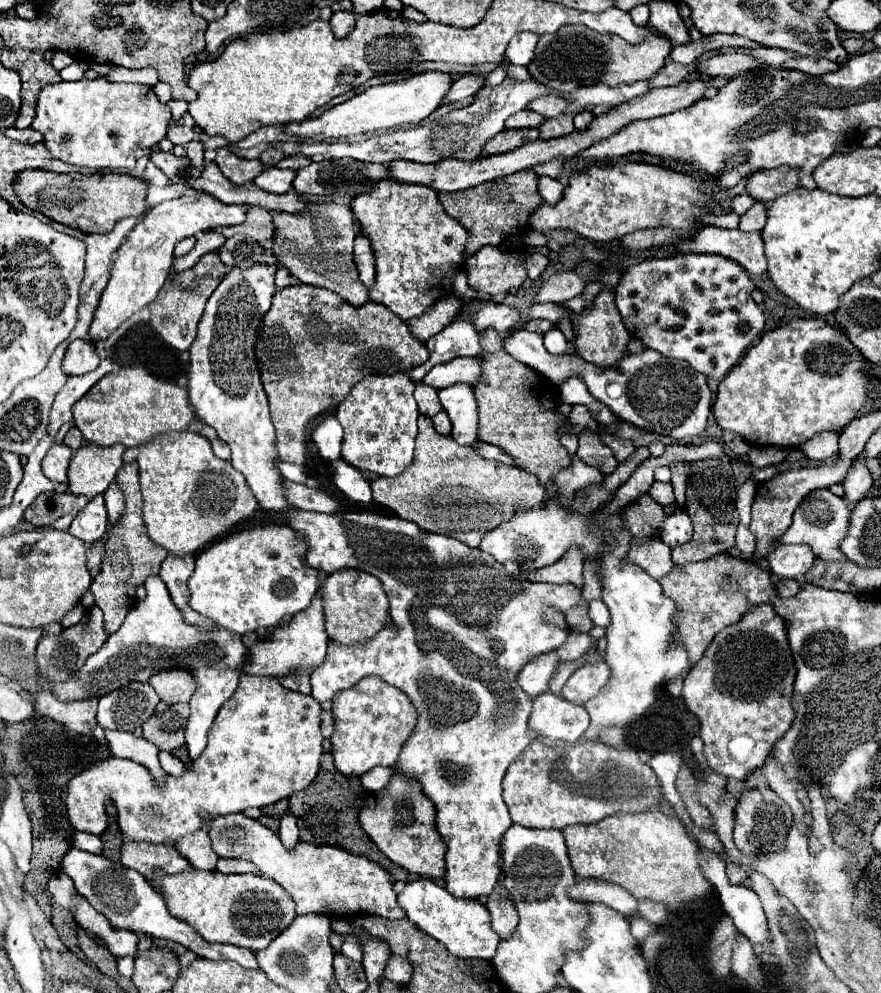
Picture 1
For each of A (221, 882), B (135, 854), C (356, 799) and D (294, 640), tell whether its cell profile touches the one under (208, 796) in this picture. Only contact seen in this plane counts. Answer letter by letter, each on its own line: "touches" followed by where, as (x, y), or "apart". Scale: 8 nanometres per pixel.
A: apart
B: touches (148, 841)
C: touches (312, 779)
D: touches (260, 675)

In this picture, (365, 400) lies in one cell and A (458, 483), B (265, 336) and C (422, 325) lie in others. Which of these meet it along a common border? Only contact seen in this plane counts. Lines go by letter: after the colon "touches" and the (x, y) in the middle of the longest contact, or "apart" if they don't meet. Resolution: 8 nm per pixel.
A: touches (413, 453)
B: touches (362, 378)
C: apart

